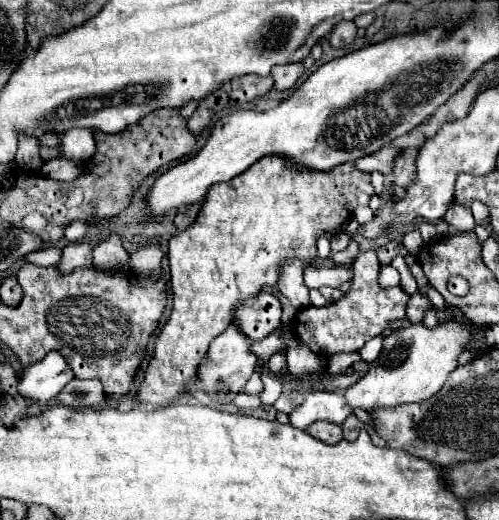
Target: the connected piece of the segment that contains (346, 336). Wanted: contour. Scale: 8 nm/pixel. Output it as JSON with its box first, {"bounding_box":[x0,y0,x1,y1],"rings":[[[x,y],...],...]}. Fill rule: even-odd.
{"bounding_box":[293,251,409,357],"rings":[[[361,251],[353,263],[355,275],[349,293],[325,307],[305,307],[297,311],[293,327],[299,341],[321,357],[331,357],[335,353],[351,353],[359,351],[367,339],[381,335],[391,321],[403,319],[409,295],[401,287],[383,289],[379,285],[379,267],[381,265],[377,261],[375,251]]]}

